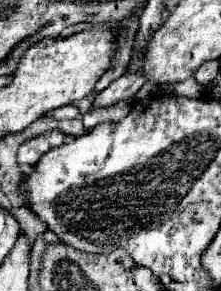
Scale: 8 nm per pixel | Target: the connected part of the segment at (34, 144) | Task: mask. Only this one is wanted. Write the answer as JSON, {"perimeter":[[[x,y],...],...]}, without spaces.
{"perimeter":[[[51,130],[41,136],[35,136],[19,148],[19,162],[35,166],[45,152],[49,152],[55,146],[61,146],[63,142],[65,142],[65,134],[61,130]]]}

